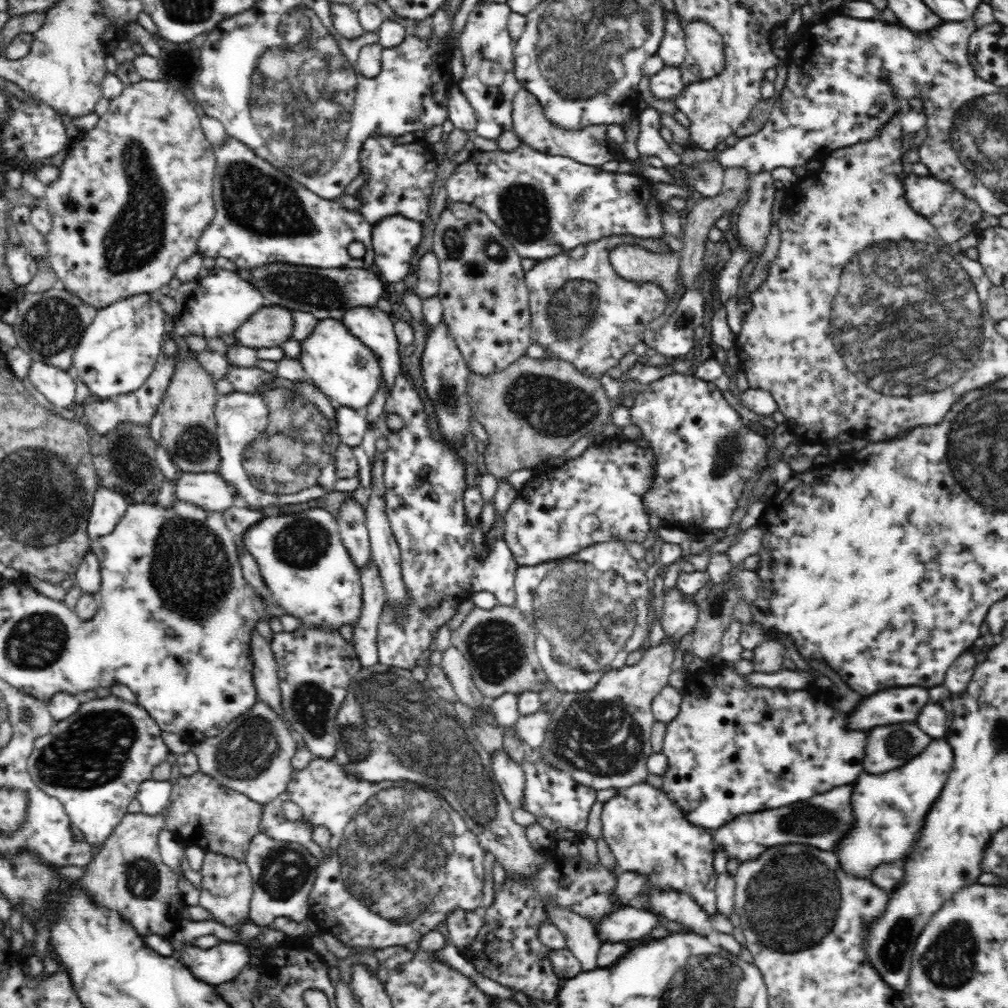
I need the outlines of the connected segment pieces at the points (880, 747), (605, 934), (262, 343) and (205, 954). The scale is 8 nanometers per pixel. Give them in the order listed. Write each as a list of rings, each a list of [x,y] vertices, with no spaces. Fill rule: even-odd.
[[[894,724],[894,726],[876,726],[870,731],[870,738],[866,744],[866,770],[863,772],[874,772],[884,774],[888,770],[894,770],[902,766],[902,762],[910,762],[914,754],[920,754],[932,738],[924,734],[916,724]]]
[[[626,905],[614,914],[598,920],[595,933],[601,945],[607,943],[626,943],[639,940],[654,930],[659,923],[659,915],[640,908],[637,905]]]
[[[266,305],[257,310],[234,334],[240,346],[252,349],[275,348],[292,337],[293,314],[278,305]]]
[[[232,941],[218,942],[208,950],[196,947],[194,942],[187,945],[178,957],[196,978],[215,987],[234,980],[249,963],[247,950]]]

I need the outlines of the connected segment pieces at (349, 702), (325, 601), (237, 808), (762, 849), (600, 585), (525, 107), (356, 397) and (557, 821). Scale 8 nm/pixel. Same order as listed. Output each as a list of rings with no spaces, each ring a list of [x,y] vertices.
[[[380,662],[368,668],[361,667],[348,688],[335,720],[339,735],[335,760],[348,772],[369,782],[410,781],[437,790],[438,796],[446,797],[450,806],[478,836],[482,849],[490,851],[504,871],[513,872],[515,876],[528,876],[541,861],[539,853],[530,845],[525,826],[516,824],[513,820],[514,807],[503,797],[499,784],[493,778],[491,754],[476,740],[468,724],[456,716],[454,703],[443,700],[436,691],[413,679],[410,669],[391,667]]]
[[[311,506],[296,514],[270,516],[253,524],[245,531],[242,539],[246,552],[254,557],[270,596],[276,599],[277,606],[300,619],[302,627],[329,626],[339,630],[342,626],[354,626],[362,611],[361,572],[352,561],[339,533],[339,524],[326,509]]]
[[[202,771],[170,781],[171,810],[165,829],[177,836],[184,848],[197,846],[205,853],[212,852],[245,862],[250,842],[259,834],[264,805],[250,800],[241,792],[225,788]]]
[[[853,784],[842,785],[778,809],[739,815],[733,822],[712,830],[714,854],[724,853],[728,861],[746,862],[757,859],[774,846],[806,845],[832,852],[836,842],[846,834],[846,824],[852,824],[852,809],[848,804],[852,787]]]
[[[608,541],[582,548],[559,562],[516,570],[514,605],[537,631],[536,651],[540,643],[546,644],[546,653],[540,652],[538,659],[547,680],[560,692],[590,691],[604,669],[618,670],[628,654],[648,640],[650,584],[624,544]]]
[[[520,89],[513,96],[513,132],[519,136],[522,143],[529,143],[540,151],[548,151],[553,154],[565,155],[576,159],[588,166],[599,166],[614,159],[622,159],[622,144],[625,140],[625,130],[618,125],[591,125],[580,131],[566,131],[558,125],[554,125],[545,116],[544,109],[539,100],[526,89]]]
[[[327,318],[317,324],[313,334],[300,342],[302,352],[299,362],[308,380],[326,394],[327,398],[338,402],[342,407],[364,412],[376,396],[380,383],[384,381],[381,364],[374,357],[373,350],[355,338],[341,320]]]
[[[533,748],[529,757],[520,763],[526,775],[524,782],[524,812],[536,817],[536,823],[542,826],[553,840],[567,840],[577,843],[586,836],[588,817],[594,802],[596,791],[589,786],[576,782],[567,772],[556,770],[541,760],[539,748]]]

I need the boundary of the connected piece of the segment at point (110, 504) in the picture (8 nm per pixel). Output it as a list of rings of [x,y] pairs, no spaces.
[[[98,488],[88,516],[88,536],[95,539],[110,534],[126,514],[128,506],[122,492]]]

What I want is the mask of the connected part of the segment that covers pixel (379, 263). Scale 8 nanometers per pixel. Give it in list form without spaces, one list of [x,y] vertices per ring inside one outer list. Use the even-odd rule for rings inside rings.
[[[402,215],[385,218],[373,225],[376,268],[384,282],[398,282],[409,273],[412,255],[422,240],[422,223]]]

